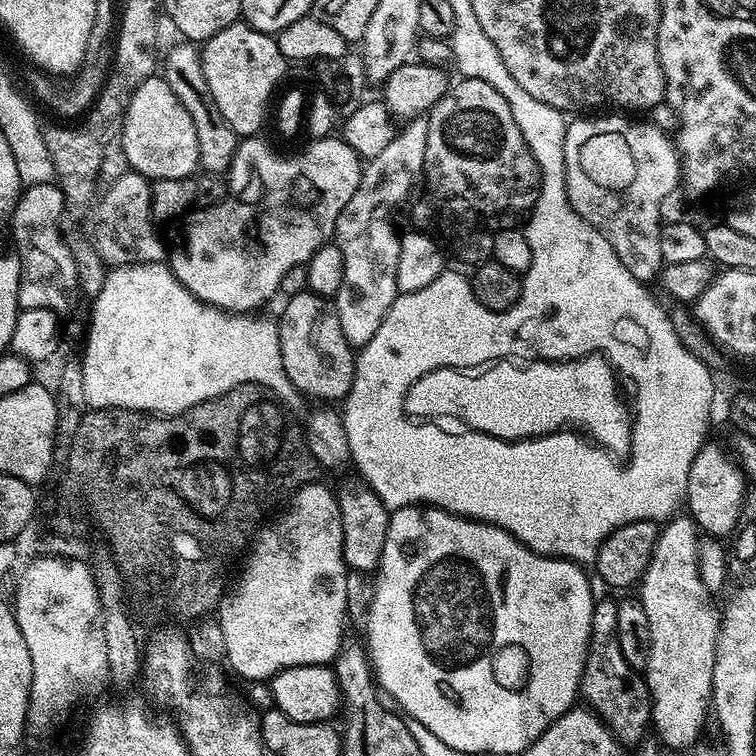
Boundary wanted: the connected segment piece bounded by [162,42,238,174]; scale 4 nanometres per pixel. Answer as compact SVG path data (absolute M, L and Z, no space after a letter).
M179 42L168 53L162 56L162 75L164 81L174 90L178 102L186 106L186 114L194 122L194 130L198 133L198 158L200 168L205 173L227 173L232 166L236 153L238 137L235 130L222 118L222 110L214 106L214 94L210 94L210 85L206 83L206 74L202 74L200 48L192 42Z

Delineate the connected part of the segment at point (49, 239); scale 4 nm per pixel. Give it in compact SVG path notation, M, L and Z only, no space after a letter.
M29 184L20 193L12 215L12 242L20 256L20 285L18 302L21 309L51 308L63 313L72 292L77 291L74 258L68 249L69 241L60 233L60 215L65 215L64 195L59 184Z

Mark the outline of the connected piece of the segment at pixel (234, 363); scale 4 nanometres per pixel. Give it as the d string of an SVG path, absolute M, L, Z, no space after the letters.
M167 263L159 264L131 264L128 267L113 268L104 279L104 285L100 293L91 301L92 325L88 328L88 345L84 348L82 363L84 366L84 389L88 399L89 409L94 408L129 408L131 412L145 414L159 414L173 416L175 412L184 412L187 408L193 408L195 404L206 402L210 398L222 395L239 384L261 384L267 388L277 400L281 401L293 417L300 418L309 411L309 401L291 384L286 376L286 369L282 364L282 350L279 348L279 330L277 321L255 320L252 314L231 314L222 312L217 308L211 308L208 304L191 296L173 275L171 267Z

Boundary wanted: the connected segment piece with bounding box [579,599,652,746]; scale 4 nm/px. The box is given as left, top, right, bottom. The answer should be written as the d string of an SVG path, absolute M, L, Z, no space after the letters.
M597 599L593 603L588 657L580 679L579 695L588 699L587 707L608 725L621 745L635 746L645 738L652 723L652 696L648 692L647 679L631 668L622 655L622 646L618 646L618 603L615 599Z

